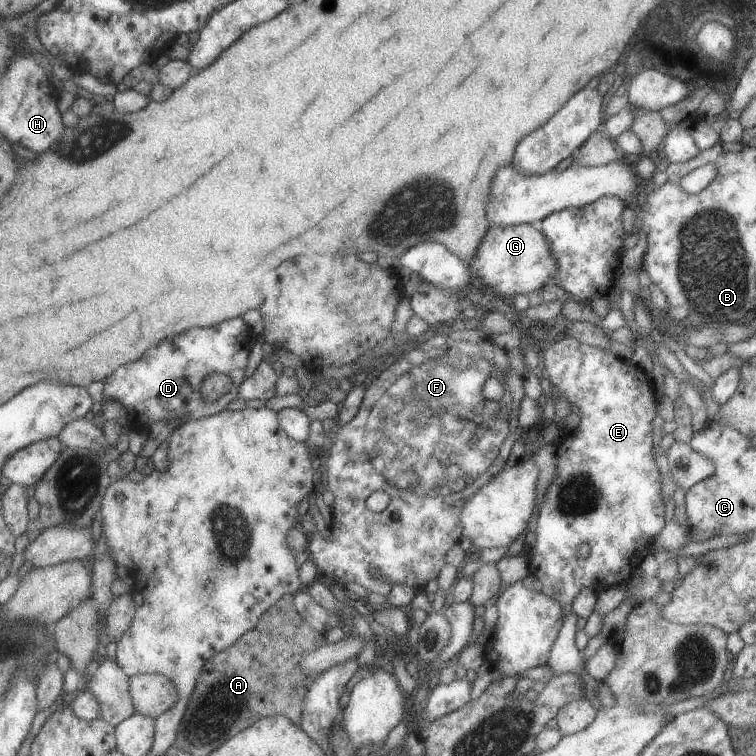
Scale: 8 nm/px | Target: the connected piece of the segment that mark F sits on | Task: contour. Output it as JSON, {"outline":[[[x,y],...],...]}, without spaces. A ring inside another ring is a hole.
{"outline":[[[448,332],[431,334],[425,340],[420,340],[415,349],[404,352],[388,368],[385,368],[372,380],[368,380],[364,388],[357,414],[345,424],[339,427],[335,437],[324,448],[322,463],[327,473],[327,488],[334,496],[333,505],[330,509],[329,530],[331,536],[324,540],[317,532],[309,535],[308,550],[309,559],[317,566],[317,571],[326,580],[337,581],[341,585],[348,582],[360,584],[367,593],[375,592],[381,596],[387,596],[391,584],[407,585],[419,592],[423,592],[426,582],[433,580],[443,564],[445,564],[445,553],[455,544],[463,532],[460,523],[460,512],[465,501],[484,484],[489,482],[492,476],[503,470],[509,450],[515,440],[519,440],[520,431],[518,426],[518,407],[523,397],[522,377],[509,367],[509,358],[506,350],[496,345],[490,338],[474,343],[472,341],[457,341],[451,339]],[[373,491],[383,491],[389,496],[389,504],[381,512],[373,512],[366,505],[366,498]],[[397,512],[397,520],[391,520],[391,514]],[[371,568],[379,571],[379,576],[373,576],[369,571]]]}

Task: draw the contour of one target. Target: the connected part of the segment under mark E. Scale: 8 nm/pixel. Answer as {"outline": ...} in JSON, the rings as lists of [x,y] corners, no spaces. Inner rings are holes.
{"outline":[[[563,334],[561,340],[551,344],[543,352],[543,372],[554,391],[559,391],[559,396],[570,403],[575,404],[578,409],[578,416],[580,421],[575,430],[563,432],[556,445],[557,462],[555,476],[550,480],[550,485],[546,488],[543,496],[543,501],[537,506],[537,513],[532,523],[532,529],[536,536],[535,544],[529,549],[525,549],[526,557],[528,559],[528,567],[531,575],[535,576],[542,584],[541,592],[546,594],[549,598],[556,600],[562,608],[563,614],[571,611],[570,604],[573,597],[582,588],[593,588],[595,592],[608,586],[625,583],[630,579],[632,570],[639,566],[639,562],[645,555],[650,552],[652,538],[661,530],[664,525],[663,511],[664,505],[661,502],[661,474],[656,463],[651,460],[651,447],[653,446],[652,433],[651,433],[651,420],[657,412],[657,399],[654,394],[654,387],[652,379],[648,372],[637,368],[628,360],[616,357],[611,351],[603,350],[597,347],[586,345],[585,343],[575,340],[568,334]],[[579,544],[587,544],[590,547],[590,553],[587,556],[577,555],[577,546]]]}

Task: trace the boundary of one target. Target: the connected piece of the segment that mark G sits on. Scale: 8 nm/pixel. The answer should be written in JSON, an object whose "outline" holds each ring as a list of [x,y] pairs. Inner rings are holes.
{"outline":[[[521,223],[488,227],[477,243],[475,254],[468,260],[468,268],[473,278],[502,297],[539,291],[548,286],[556,262],[551,258],[543,233],[529,223]]]}

